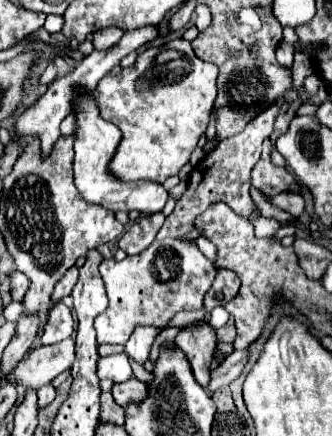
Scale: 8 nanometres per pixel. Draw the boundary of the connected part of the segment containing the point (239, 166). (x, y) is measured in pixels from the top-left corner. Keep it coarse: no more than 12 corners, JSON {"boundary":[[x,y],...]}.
{"boundary":[[283,98],[241,134],[221,140],[189,186],[157,240],[181,238],[213,202],[259,218],[251,168],[273,132]]}

